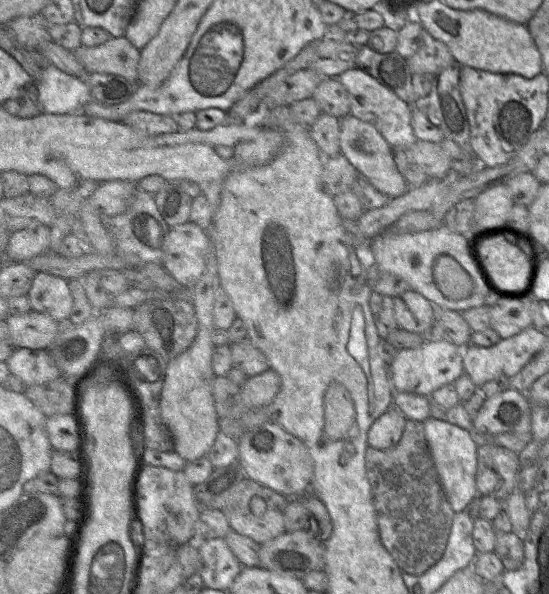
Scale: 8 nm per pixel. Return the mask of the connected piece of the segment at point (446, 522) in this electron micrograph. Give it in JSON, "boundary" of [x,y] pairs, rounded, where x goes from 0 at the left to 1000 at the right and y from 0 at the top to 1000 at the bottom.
{"boundary":[[[741,705],[727,744],[705,756],[670,751],[665,786],[676,820],[689,896],[701,924],[732,963],[767,968],[789,955],[807,936],[823,889],[827,860],[816,845],[794,793],[772,729],[772,710]]]}

